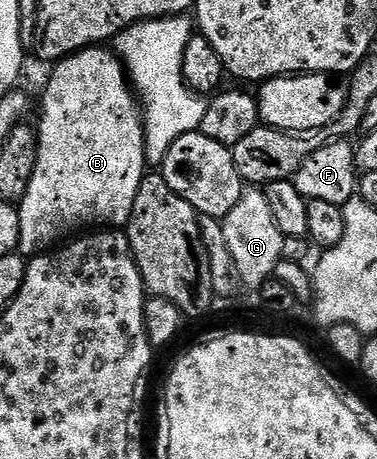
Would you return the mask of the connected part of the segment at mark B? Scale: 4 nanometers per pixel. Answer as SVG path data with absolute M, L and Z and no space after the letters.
M91 46L57 61L53 68L54 73L42 92L42 117L36 120L36 170L32 174L32 182L28 182L24 198L17 205L20 218L17 251L27 258L43 255L59 242L83 230L129 224L136 190L140 190L140 182L148 172L146 125L140 101L117 55L109 47Z

